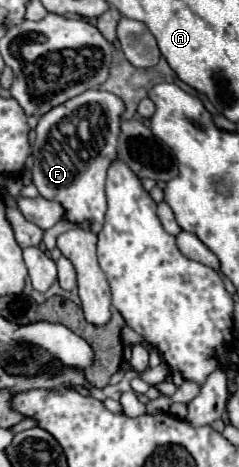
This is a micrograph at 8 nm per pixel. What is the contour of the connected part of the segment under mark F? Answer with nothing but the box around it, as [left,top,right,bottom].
[32,90,124,232]

